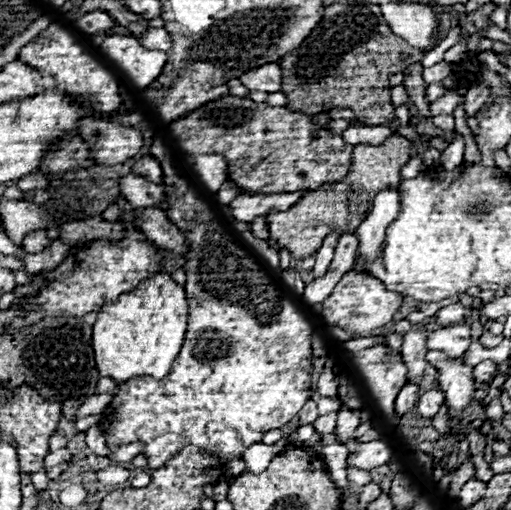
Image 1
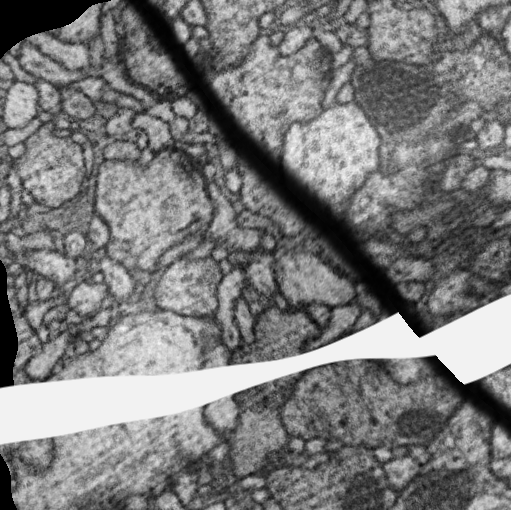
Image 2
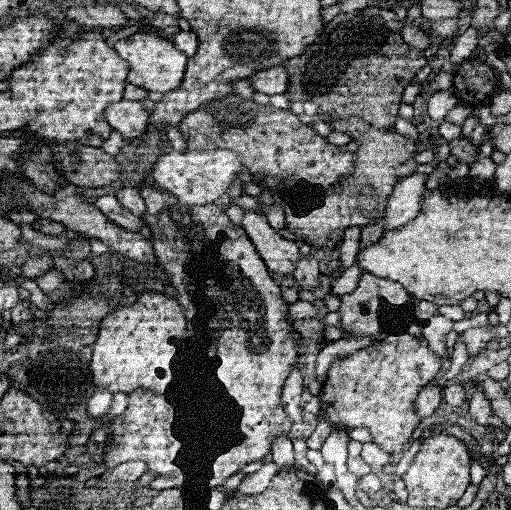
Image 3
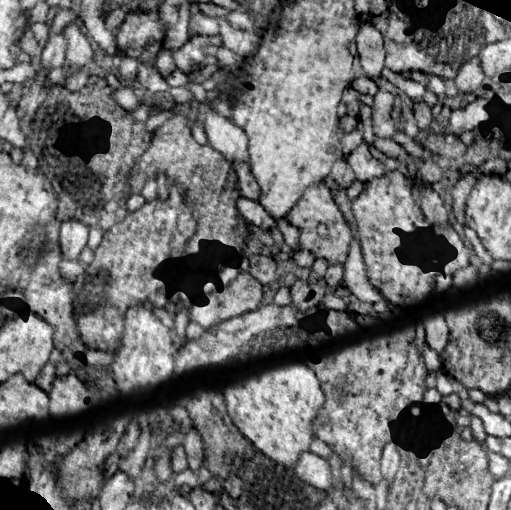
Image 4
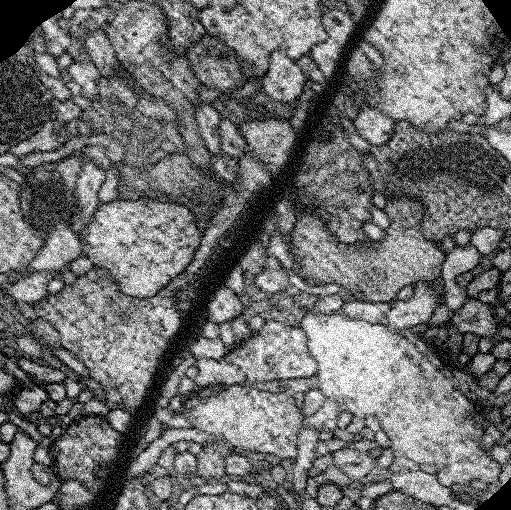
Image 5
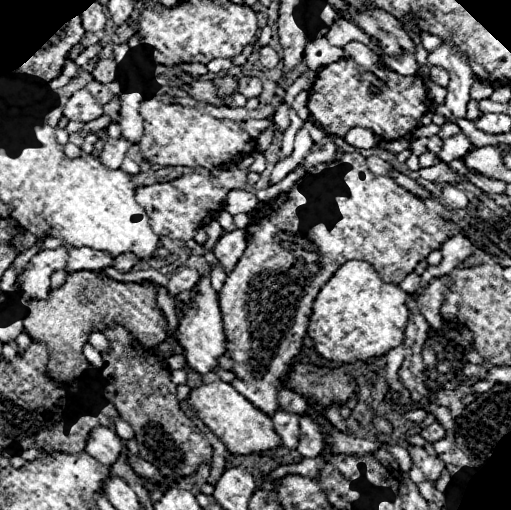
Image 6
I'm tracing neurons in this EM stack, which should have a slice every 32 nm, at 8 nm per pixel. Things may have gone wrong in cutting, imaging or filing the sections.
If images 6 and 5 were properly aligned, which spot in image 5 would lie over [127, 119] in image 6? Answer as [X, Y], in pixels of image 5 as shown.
[310, 442]

